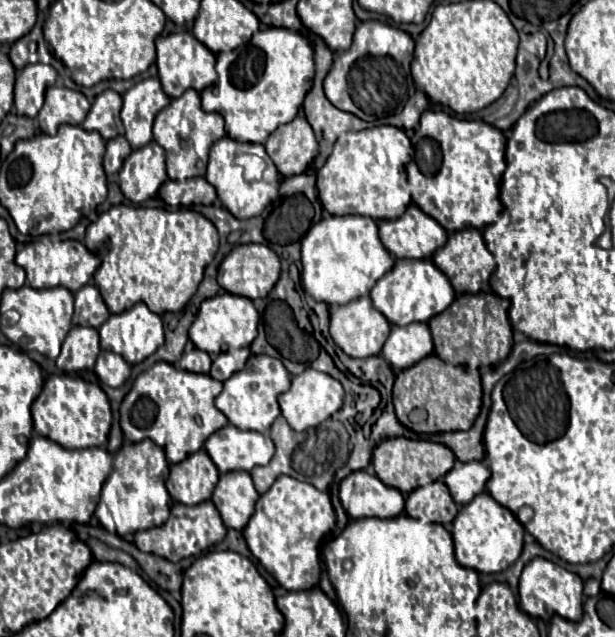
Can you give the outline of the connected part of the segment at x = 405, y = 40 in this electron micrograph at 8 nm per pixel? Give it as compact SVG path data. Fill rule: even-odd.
M377 19L361 21L353 35L353 45L347 51L335 53L333 67L323 81L327 99L337 109L353 113L363 121L379 121L387 115L399 113L409 99L413 47L415 43L409 33ZM371 85L377 87L377 93L369 95Z

